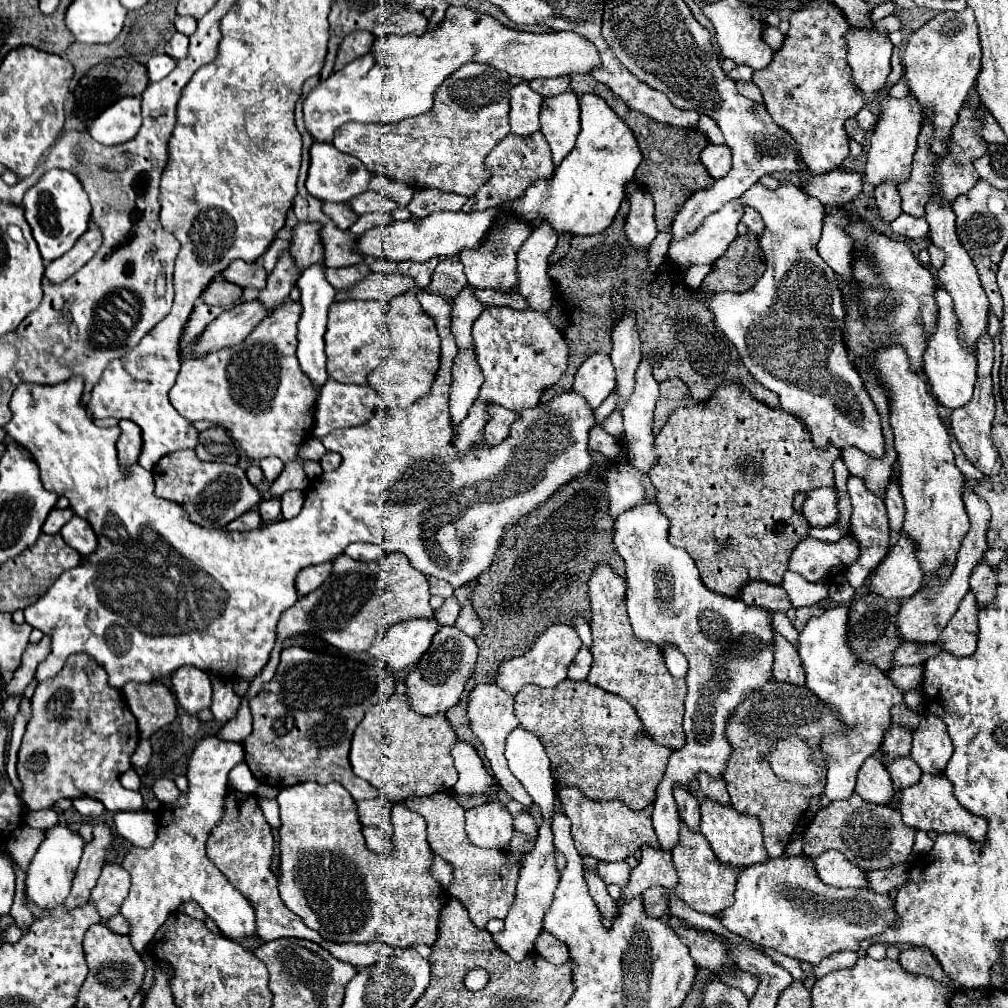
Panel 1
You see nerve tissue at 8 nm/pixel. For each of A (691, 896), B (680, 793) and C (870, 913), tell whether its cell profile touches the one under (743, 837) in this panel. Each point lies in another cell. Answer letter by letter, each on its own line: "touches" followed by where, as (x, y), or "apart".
A: touches (714, 853)
B: touches (700, 816)
C: touches (754, 863)

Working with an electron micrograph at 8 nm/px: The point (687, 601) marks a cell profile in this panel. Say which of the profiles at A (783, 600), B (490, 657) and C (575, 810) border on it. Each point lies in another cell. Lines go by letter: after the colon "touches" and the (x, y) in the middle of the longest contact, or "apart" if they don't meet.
A: touches (754, 604)
B: touches (616, 549)
C: touches (653, 827)

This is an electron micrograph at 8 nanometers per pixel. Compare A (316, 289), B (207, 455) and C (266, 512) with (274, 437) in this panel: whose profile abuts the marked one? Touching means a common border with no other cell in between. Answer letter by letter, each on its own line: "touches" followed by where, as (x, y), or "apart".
A: touches (297, 347)
B: touches (231, 438)
C: apart

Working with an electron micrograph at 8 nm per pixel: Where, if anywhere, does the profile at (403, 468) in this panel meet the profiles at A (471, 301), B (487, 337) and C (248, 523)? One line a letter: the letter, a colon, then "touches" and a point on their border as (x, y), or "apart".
A: touches (450, 324)
B: touches (456, 446)
C: touches (243, 530)

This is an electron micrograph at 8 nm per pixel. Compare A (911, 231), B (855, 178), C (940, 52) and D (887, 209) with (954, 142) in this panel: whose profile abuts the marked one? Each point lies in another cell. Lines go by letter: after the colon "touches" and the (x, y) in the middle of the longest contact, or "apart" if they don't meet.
A: touches (911, 215)
B: apart
C: touches (947, 137)
D: touches (899, 196)

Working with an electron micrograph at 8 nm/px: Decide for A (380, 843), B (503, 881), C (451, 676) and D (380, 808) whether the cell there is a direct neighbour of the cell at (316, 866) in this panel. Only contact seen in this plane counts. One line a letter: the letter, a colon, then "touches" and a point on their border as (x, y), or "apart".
A: touches (375, 851)
B: touches (423, 820)
C: apart
D: touches (391, 820)

